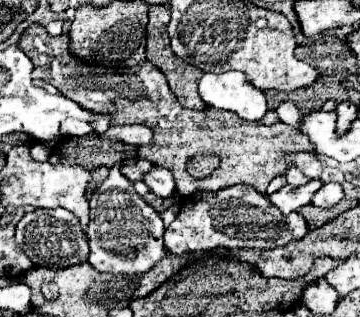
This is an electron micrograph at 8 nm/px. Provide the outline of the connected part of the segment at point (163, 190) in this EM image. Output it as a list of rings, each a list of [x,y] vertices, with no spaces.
[[[152,166],[150,172],[144,174],[144,184],[160,198],[166,198],[170,196],[174,190],[176,190],[176,184],[174,184],[174,178],[172,178],[172,172],[168,168],[158,168],[158,166]]]

